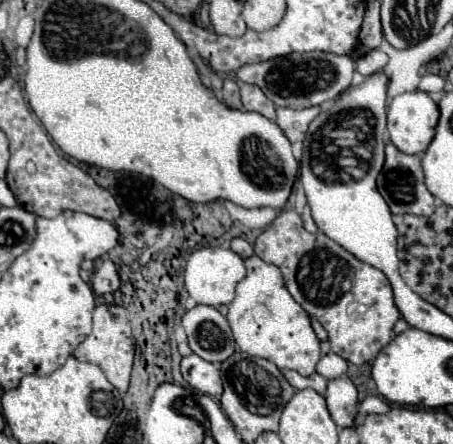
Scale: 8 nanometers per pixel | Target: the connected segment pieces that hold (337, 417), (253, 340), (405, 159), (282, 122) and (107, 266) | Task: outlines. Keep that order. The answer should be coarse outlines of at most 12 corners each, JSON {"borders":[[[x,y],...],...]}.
{"borders":[[[346,375],[330,379],[326,403],[336,425],[350,427],[358,391]],[[252,255],[228,323],[240,351],[312,375],[320,341]],[[386,145],[378,191],[394,215],[432,215],[418,155]],[[318,107],[276,109],[276,125],[288,141],[302,141]],[[104,259],[92,275],[96,295],[114,293],[120,275],[110,259]]]}

